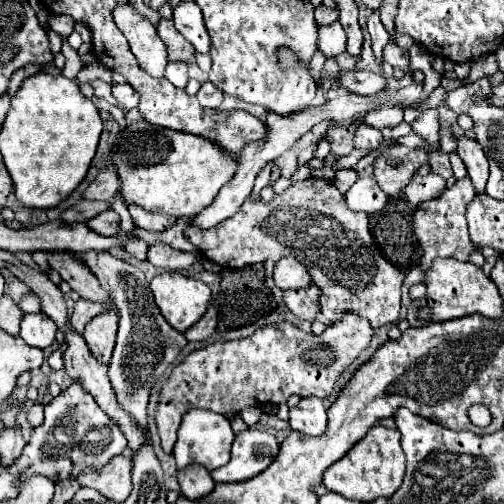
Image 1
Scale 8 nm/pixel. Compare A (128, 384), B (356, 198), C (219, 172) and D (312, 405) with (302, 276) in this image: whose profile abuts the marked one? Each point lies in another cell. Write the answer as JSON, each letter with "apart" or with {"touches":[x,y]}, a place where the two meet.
{"A":"apart","B":"apart","C":"apart","D":"apart"}

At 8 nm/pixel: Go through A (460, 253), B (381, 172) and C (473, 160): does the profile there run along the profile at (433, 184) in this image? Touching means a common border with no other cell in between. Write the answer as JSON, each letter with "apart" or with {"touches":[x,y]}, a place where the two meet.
{"A":{"touches":[431,199]},"B":{"touches":[409,182]},"C":"apart"}

